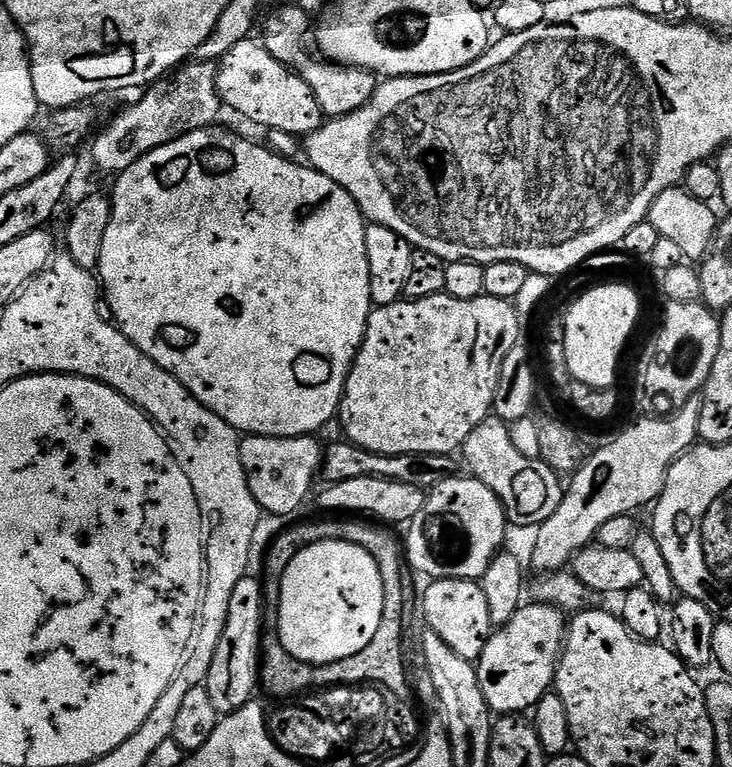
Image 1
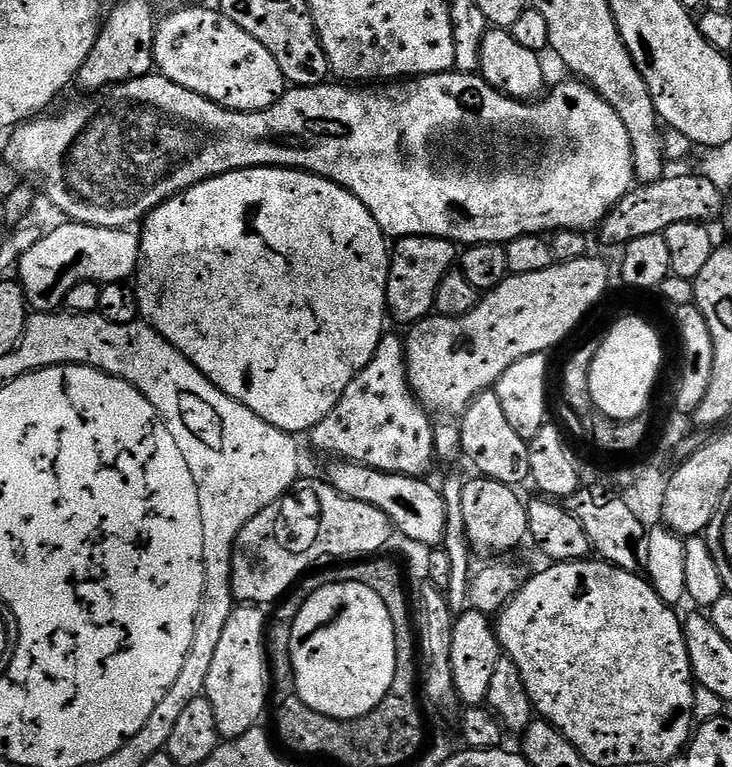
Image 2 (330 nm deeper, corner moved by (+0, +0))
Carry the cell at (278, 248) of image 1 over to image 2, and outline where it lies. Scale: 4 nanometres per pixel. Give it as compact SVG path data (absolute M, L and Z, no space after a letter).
M240 168L237 172L227 172L201 184L195 184L193 188L187 188L185 192L180 192L174 198L162 202L150 215L144 217L138 235L140 238L140 262L136 266L134 287L143 323L153 328L162 338L166 338L166 342L170 342L170 346L174 346L180 351L214 386L218 386L218 390L222 390L222 394L242 402L242 406L254 410L254 414L258 414L258 418L270 422L270 426L278 426L278 430L283 432L307 433L318 422L322 422L322 418L326 418L326 414L330 414L330 410L334 410L338 398L342 398L342 394L346 394L346 386L350 386L350 382L354 382L354 378L366 367L370 358L374 358L374 350L378 350L378 342L386 334L384 320L386 321L388 310L388 266L390 263L390 244L387 244L389 241L386 239L386 233L380 229L378 222L370 214L370 210L366 210L366 206L362 202L358 202L358 198L354 198L354 194L346 191L341 184L335 184L334 181L326 180L323 176L314 176L310 172L302 172L294 168Z

